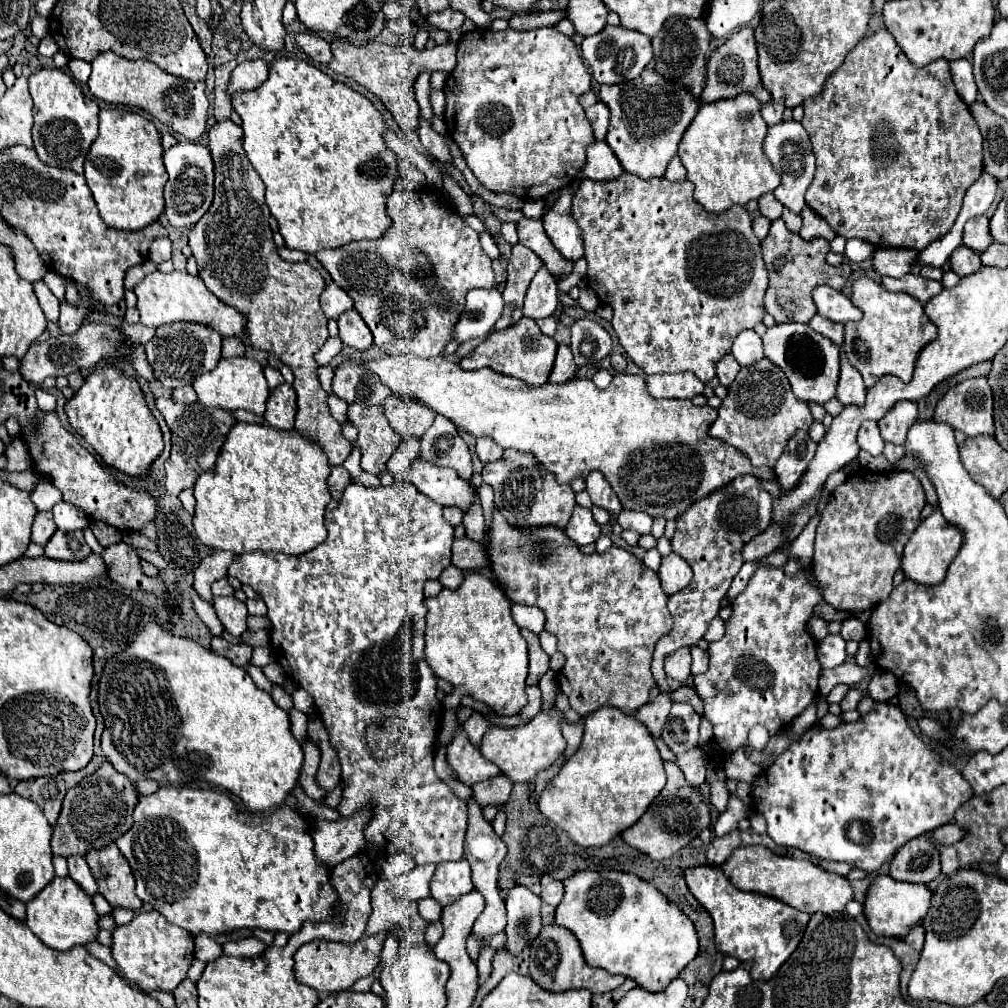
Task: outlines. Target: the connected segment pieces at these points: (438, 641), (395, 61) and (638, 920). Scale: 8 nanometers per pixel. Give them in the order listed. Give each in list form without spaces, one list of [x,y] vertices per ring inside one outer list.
[[[469,573],[457,591],[443,589],[437,597],[425,599],[425,607],[425,661],[437,677],[453,685],[453,693],[445,697],[443,705],[455,709],[469,695],[489,705],[497,715],[517,715],[527,705],[528,649],[511,617],[511,603],[499,585],[481,573]]]
[[[335,39],[331,43],[331,53],[333,53],[333,59],[327,67],[339,75],[345,75],[357,81],[361,87],[365,87],[377,99],[381,99],[381,103],[393,115],[399,129],[403,133],[409,133],[409,131],[417,131],[419,127],[419,105],[415,99],[415,89],[413,89],[417,75],[423,69],[445,71],[445,73],[453,71],[456,65],[457,45],[453,41],[447,41],[439,47],[417,51],[413,45],[385,45],[385,43],[375,41],[369,45],[357,47],[349,41]]]
[[[579,871],[563,881],[565,895],[555,909],[555,925],[569,929],[583,951],[585,963],[591,967],[603,967],[609,973],[629,977],[637,981],[645,991],[663,991],[671,979],[679,977],[679,971],[695,959],[699,951],[699,937],[695,925],[677,909],[675,903],[665,901],[651,883],[623,871]]]

